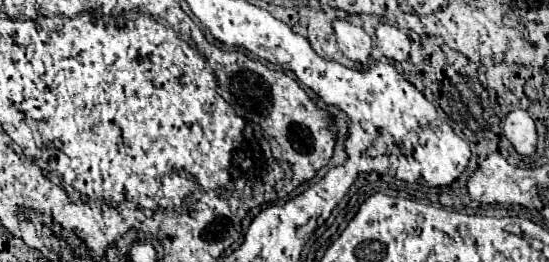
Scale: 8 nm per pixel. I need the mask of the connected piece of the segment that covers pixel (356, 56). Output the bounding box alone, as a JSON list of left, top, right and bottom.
[333,18,375,64]

